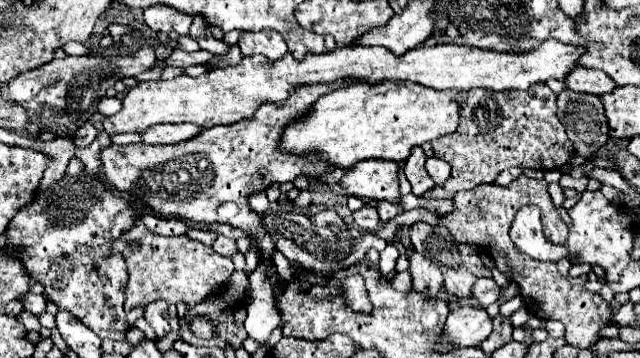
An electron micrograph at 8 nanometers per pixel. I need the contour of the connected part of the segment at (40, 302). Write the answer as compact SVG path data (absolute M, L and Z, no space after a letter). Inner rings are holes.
M32 291L28 293L22 293L22 297L18 297L18 301L24 305L26 311L30 311L32 315L40 315L44 313L44 307L46 307L46 297L44 295L36 295Z

